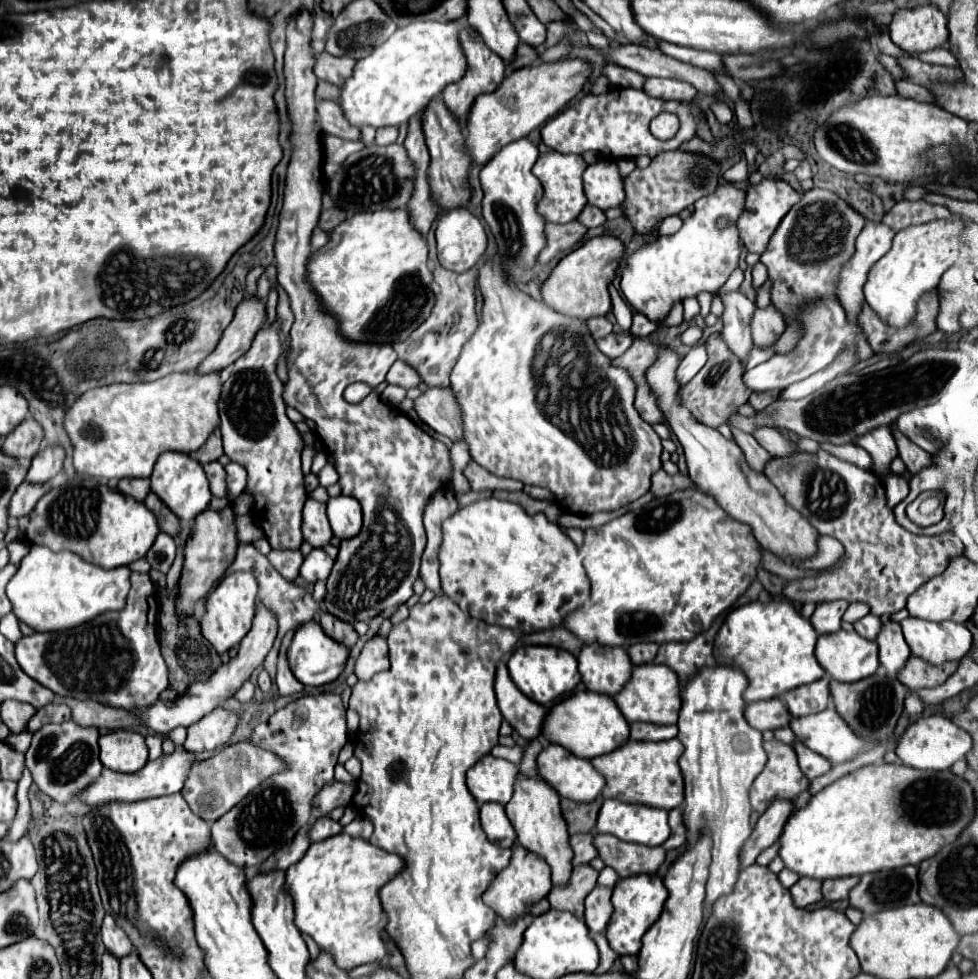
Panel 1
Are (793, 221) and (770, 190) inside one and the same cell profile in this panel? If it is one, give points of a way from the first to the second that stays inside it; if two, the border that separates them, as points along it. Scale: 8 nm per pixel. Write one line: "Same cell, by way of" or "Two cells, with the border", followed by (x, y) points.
Two cells, with the border (761, 254), (765, 252), (781, 219), (787, 215), (793, 205), (799, 203), (802, 194)

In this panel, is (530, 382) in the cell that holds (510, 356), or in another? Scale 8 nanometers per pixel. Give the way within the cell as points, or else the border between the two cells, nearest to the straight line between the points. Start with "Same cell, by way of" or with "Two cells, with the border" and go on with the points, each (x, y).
Same cell, by way of (516, 386)

